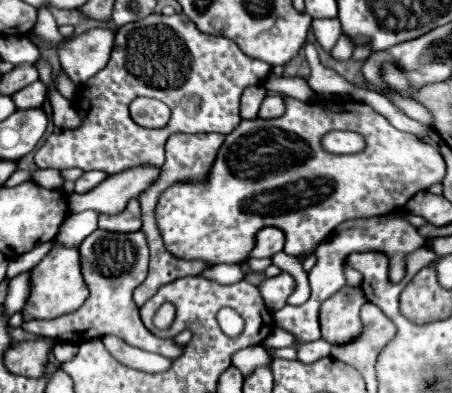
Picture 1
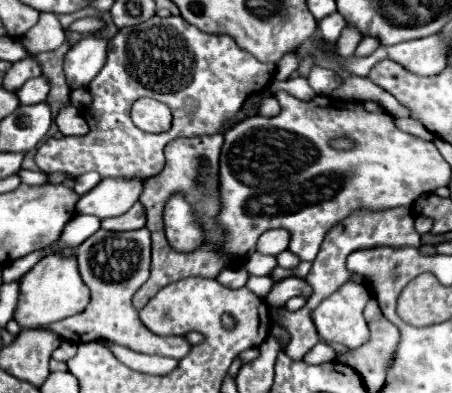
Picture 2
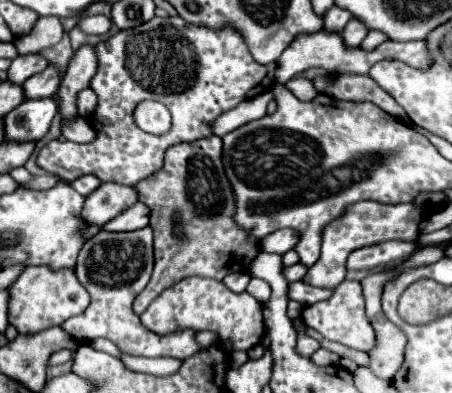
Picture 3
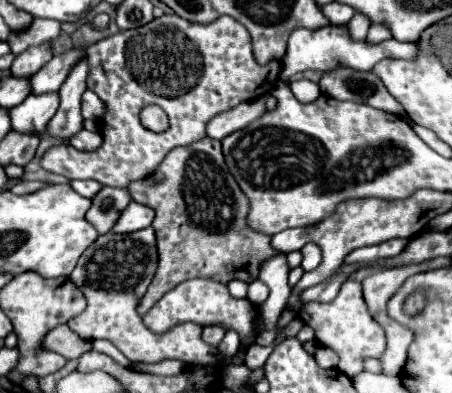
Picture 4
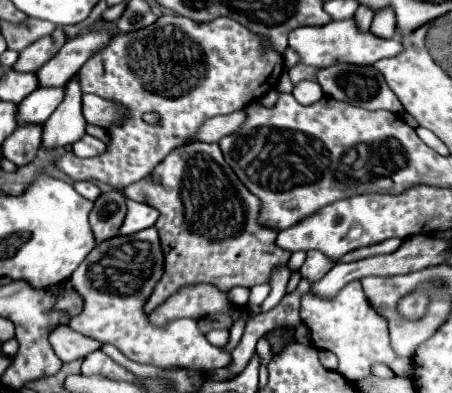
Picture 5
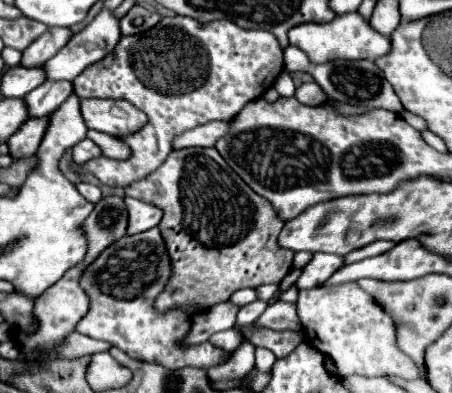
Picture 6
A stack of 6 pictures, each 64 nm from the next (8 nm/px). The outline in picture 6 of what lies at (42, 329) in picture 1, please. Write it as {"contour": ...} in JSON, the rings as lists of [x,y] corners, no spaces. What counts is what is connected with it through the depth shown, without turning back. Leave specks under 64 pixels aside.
{"contour":[[[158,228],[142,234],[124,236],[108,246],[94,264],[84,270],[82,288],[90,296],[90,312],[80,320],[78,332],[96,340],[106,340],[128,356],[146,362],[160,362],[170,370],[184,366],[212,368],[224,360],[224,350],[204,342],[194,348],[182,348],[178,342],[190,330],[190,316],[182,310],[160,312],[154,308],[156,296],[166,288],[172,276],[170,256]]]}

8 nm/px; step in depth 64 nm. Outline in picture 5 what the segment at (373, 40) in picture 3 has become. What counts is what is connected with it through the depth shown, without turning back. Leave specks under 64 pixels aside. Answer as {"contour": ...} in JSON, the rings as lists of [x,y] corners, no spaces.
{"contour":[[[386,6],[386,8],[382,8],[382,10],[378,10],[374,14],[370,32],[376,34],[378,38],[394,38],[394,34],[396,34],[396,18],[394,18],[394,10],[390,6]]]}

